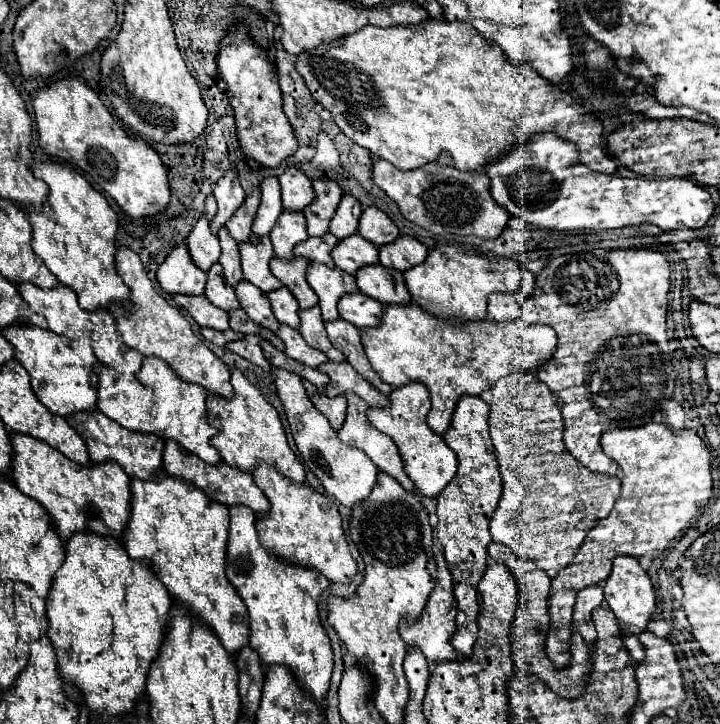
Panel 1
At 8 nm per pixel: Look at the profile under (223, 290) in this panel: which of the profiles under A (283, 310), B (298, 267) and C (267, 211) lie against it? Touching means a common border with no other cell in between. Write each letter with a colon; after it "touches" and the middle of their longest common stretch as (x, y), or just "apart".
A: apart
B: apart
C: apart

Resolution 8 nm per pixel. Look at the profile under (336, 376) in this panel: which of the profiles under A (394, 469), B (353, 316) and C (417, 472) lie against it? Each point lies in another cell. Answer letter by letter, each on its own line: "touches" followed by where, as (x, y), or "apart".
A: touches (358, 397)
B: apart
C: touches (382, 407)

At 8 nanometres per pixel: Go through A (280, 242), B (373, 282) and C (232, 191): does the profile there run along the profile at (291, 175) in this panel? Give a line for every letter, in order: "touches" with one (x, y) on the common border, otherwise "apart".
A: touches (293, 211)
B: apart
C: apart

